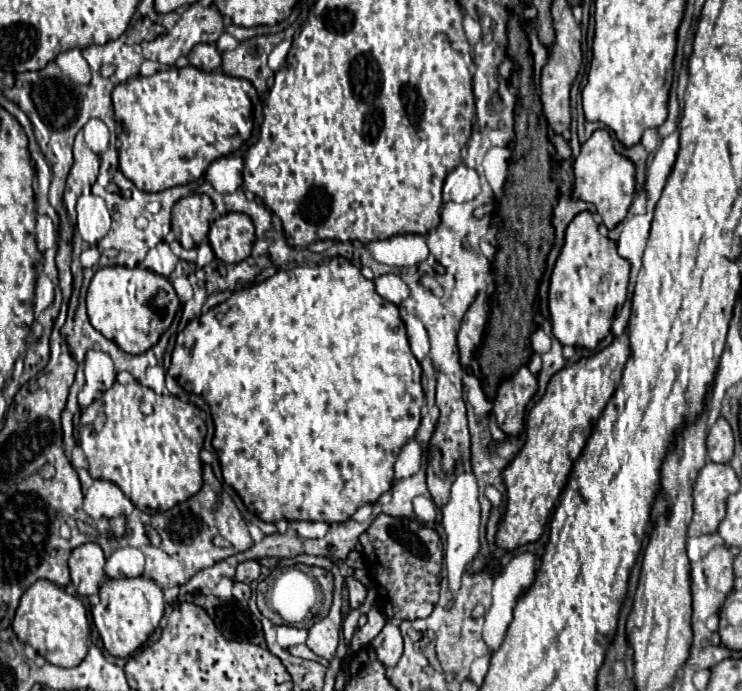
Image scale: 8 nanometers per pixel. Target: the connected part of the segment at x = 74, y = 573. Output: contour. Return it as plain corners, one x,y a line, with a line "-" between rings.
88,542
72,550
70,556
70,578
80,596
98,594
104,580
104,552
98,544

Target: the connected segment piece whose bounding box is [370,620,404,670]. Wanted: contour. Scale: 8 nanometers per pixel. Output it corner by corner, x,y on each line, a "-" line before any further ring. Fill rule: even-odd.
392,620
384,626
384,630
370,642
372,648
376,650
378,654
378,660
388,668
392,670
400,656
402,656
402,648
404,648
404,640
402,640
402,634
400,634
400,626
392,624

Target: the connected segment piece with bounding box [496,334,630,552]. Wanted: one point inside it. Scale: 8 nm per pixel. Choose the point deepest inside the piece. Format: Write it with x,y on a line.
558,426

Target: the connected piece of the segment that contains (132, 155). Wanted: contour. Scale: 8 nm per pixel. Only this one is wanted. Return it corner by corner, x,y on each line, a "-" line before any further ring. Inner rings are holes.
172,66
170,70
160,70
154,76
146,76
146,78
136,76
136,78
130,78
130,80
118,84
112,91
112,103
114,118
116,118
116,124
118,124
118,140
120,140
120,150
118,150
120,170
124,172
124,176
128,180
132,180
144,192
162,192
162,190
198,180
206,172
206,168
212,160
236,152
242,146
242,142
250,136
250,132
252,132
252,95
257,95
257,91
252,88
252,84
248,80
234,78
234,76
228,76
224,72
204,72
204,70
198,70
194,66
186,66
186,68
174,68

